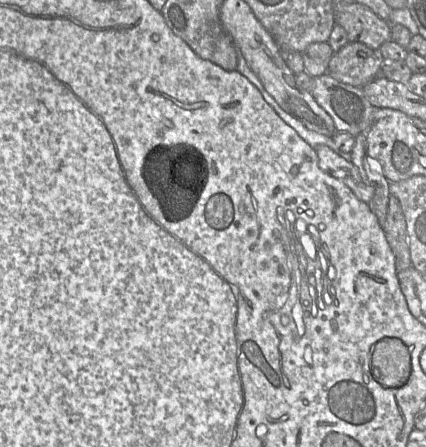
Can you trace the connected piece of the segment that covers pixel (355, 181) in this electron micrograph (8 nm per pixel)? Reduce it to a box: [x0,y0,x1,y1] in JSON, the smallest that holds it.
[315,145,375,204]

